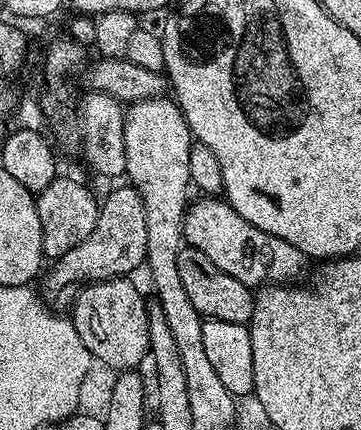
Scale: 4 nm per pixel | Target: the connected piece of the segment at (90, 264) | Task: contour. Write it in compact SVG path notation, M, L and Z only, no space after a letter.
M119 184L116 190L102 199L97 228L89 236L89 240L81 240L77 248L65 252L65 256L54 259L42 279L41 294L52 307L70 307L76 294L88 282L100 282L106 278L134 275L138 266L142 267L147 260L147 241L145 240L145 204L135 187L130 184Z

